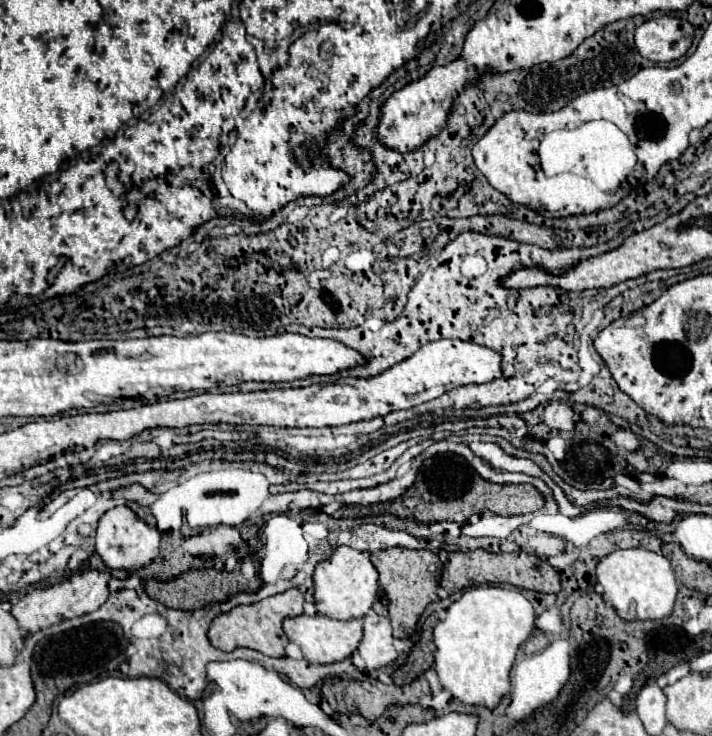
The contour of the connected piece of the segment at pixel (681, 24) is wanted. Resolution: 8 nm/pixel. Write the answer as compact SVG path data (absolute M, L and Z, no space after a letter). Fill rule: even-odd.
M662 16L646 20L638 26L634 42L638 52L654 62L678 60L692 46L694 28L678 16Z

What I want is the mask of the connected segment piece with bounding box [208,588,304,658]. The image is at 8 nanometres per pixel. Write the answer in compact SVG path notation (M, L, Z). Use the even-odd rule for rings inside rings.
M290 588L286 592L274 594L254 604L240 604L238 608L232 608L230 612L224 612L222 616L216 616L212 620L210 632L208 632L210 644L224 652L232 652L238 646L246 646L246 648L260 650L266 656L280 658L284 656L284 646L288 644L288 638L282 630L282 620L288 616L300 616L302 604L304 604L304 596L298 588Z

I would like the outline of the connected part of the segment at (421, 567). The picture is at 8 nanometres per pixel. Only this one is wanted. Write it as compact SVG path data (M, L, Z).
M386 548L382 552L370 554L372 564L380 574L380 586L388 598L388 612L390 622L394 628L396 638L408 638L414 634L416 624L424 608L436 600L436 586L438 586L438 570L442 566L438 554L430 550L408 550L408 548Z

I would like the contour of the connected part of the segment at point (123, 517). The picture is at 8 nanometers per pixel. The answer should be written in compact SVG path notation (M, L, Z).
M114 506L108 510L96 530L96 552L102 556L104 564L110 570L136 570L148 566L160 548L160 532L158 528L146 524L130 506Z

